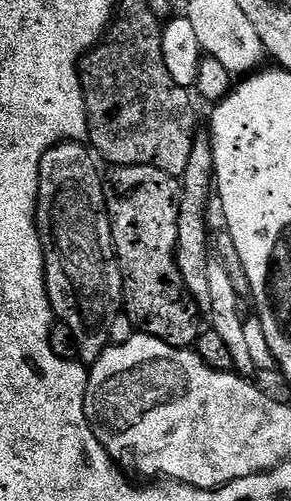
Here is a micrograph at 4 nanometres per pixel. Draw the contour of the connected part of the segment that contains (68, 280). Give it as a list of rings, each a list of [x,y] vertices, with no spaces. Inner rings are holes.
[[[79,142],[50,148],[41,158],[35,212],[54,319],[69,326],[78,359],[87,366],[97,363],[112,343],[111,323],[123,312],[123,275],[111,237],[103,176],[94,159],[92,149]]]

